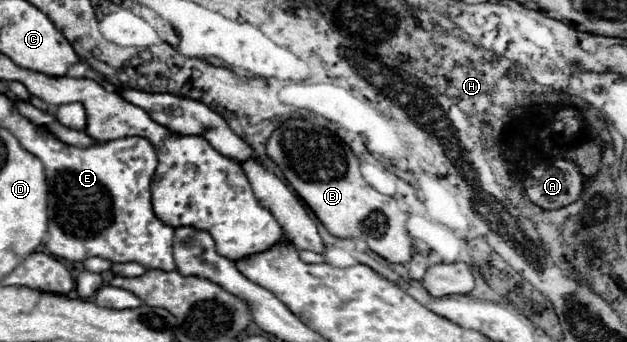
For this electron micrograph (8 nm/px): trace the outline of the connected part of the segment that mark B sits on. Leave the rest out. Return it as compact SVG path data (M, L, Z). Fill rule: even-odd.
M289 118L279 124L265 144L267 156L281 168L293 190L337 238L363 238L367 246L389 262L411 260L411 238L405 230L407 212L401 204L373 190L359 172L359 160L349 146L315 120Z

